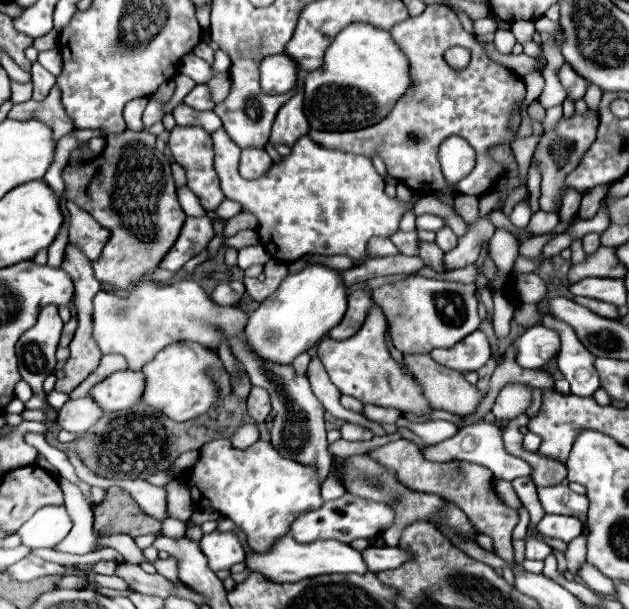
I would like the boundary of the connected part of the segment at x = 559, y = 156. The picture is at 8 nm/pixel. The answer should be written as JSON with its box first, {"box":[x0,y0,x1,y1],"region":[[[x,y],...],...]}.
{"box":[536,110,598,212],"region":[[[590,110],[586,116],[574,114],[570,120],[562,120],[556,130],[542,134],[542,140],[536,148],[536,160],[540,162],[542,172],[542,196],[540,196],[540,210],[544,212],[558,212],[560,194],[564,190],[564,178],[580,164],[586,150],[596,140],[596,128],[598,128],[598,116]]]}

